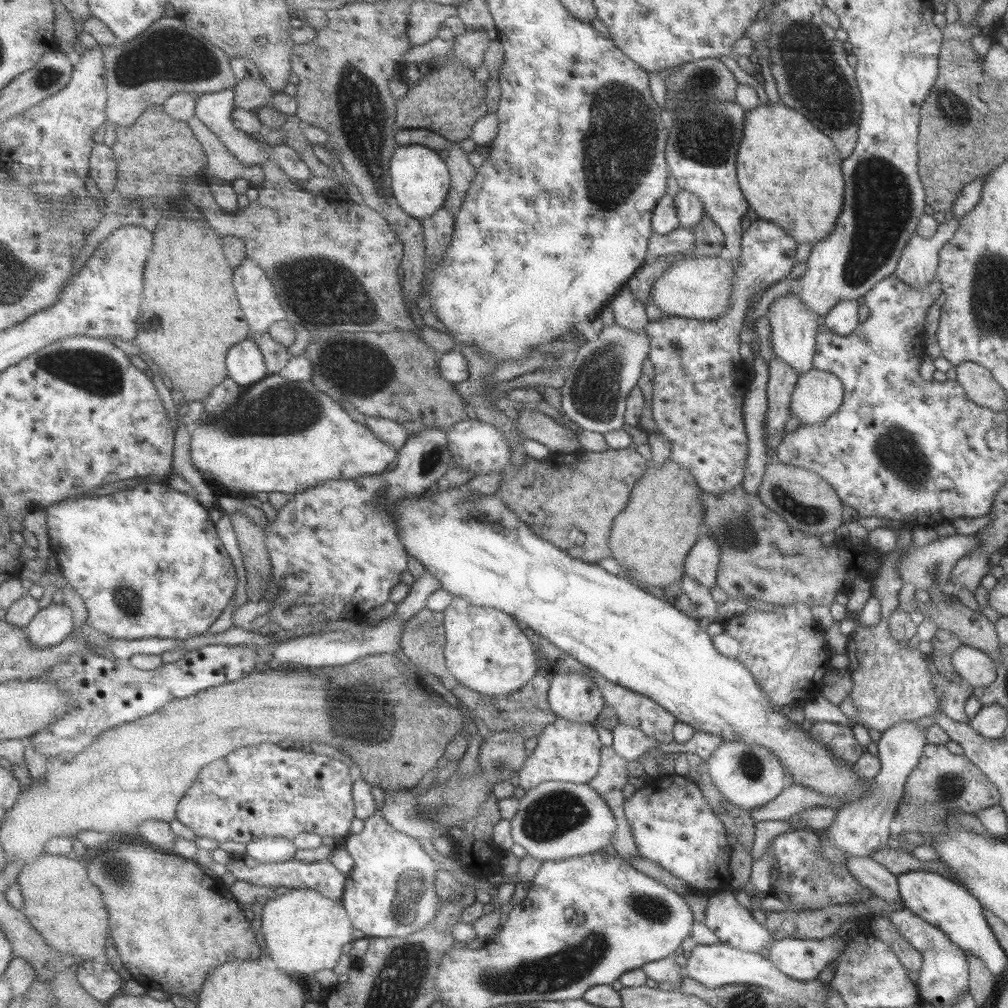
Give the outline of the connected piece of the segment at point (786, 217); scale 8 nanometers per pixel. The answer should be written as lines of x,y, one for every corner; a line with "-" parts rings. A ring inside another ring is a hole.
767,102
767,104
759,103
753,110
745,111
745,120
742,126
743,138
741,138
737,152
736,152
736,179
740,191
748,202
748,206
754,210
754,213
758,218
765,219
766,221
777,224
785,230
785,232
793,238
796,245
799,244
817,244
819,239
822,239
825,235
829,234
829,231
833,228
833,223
840,213
842,207
842,192
843,192
843,177
841,172
842,158
839,156
834,142
826,135
823,134
813,123
805,118
803,114
797,113
797,110
785,106
781,102

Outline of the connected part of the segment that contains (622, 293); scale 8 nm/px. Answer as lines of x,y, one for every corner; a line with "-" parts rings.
621,287
608,302
614,314
614,322
632,331
643,331
649,322
645,316
645,303
636,299
630,290

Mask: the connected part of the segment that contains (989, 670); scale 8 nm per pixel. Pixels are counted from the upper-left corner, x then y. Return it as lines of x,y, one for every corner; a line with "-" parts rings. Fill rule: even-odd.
961,645
950,656
957,679
964,680
973,689
991,684
997,675
994,662
980,650

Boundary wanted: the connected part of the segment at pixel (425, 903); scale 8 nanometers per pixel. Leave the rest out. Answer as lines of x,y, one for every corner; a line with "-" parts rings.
373,786
373,794
377,800
377,812
364,821
360,833
346,837
345,846
355,859
355,868
348,874
342,903
348,910
354,928
362,931
367,938
401,940
425,929
440,913
442,900
436,889
436,880
441,867
426,851
424,842
393,828
384,819
380,808
384,805
386,792
378,786

